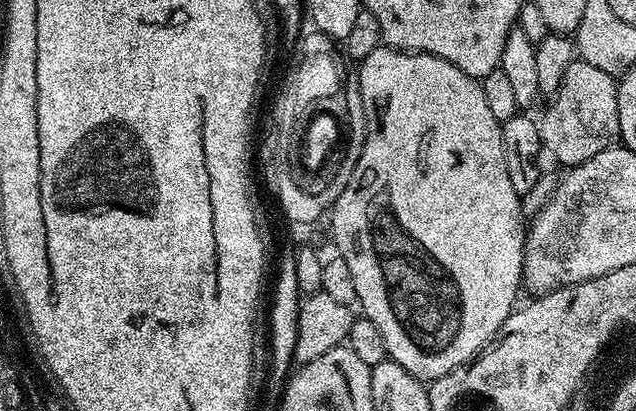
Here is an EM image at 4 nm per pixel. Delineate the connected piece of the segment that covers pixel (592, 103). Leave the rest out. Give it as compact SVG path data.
M574 58L550 103L553 104L539 115L541 145L548 154L550 151L559 162L565 163L566 168L580 165L620 140L617 79L603 73L603 69Z

